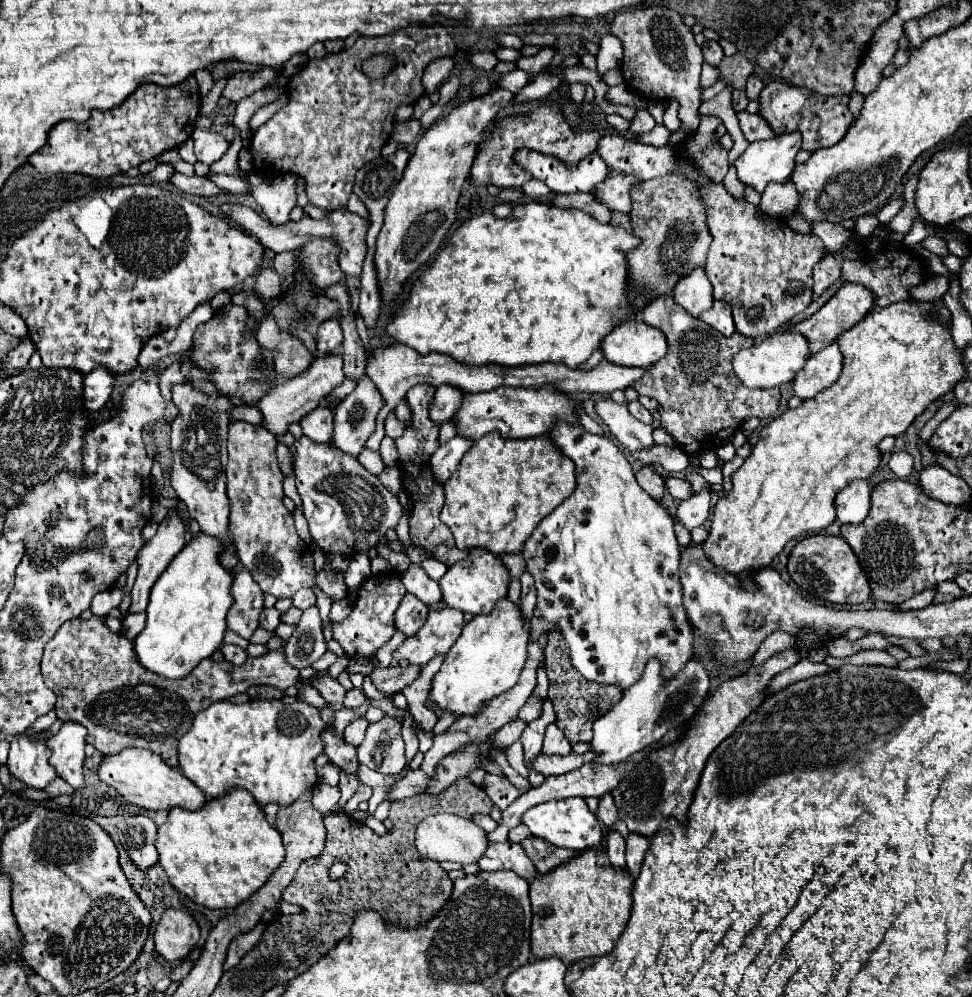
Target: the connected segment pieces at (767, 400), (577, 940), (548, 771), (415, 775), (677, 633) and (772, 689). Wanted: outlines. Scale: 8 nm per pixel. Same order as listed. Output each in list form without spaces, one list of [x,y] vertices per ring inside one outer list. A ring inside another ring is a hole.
[[[661,296],[655,302],[649,302],[643,308],[643,320],[649,326],[655,326],[659,330],[663,330],[663,334],[667,336],[667,356],[663,360],[659,360],[657,364],[653,364],[649,368],[649,374],[645,374],[639,382],[635,382],[631,388],[635,388],[639,394],[645,394],[653,400],[657,400],[661,404],[661,426],[677,440],[677,444],[687,452],[687,454],[697,454],[697,452],[707,452],[707,450],[717,450],[719,446],[723,446],[741,426],[741,422],[749,416],[757,416],[757,418],[769,418],[777,412],[779,406],[779,388],[775,390],[751,390],[747,386],[743,386],[739,382],[739,378],[735,376],[733,368],[731,368],[731,358],[735,352],[747,348],[753,344],[751,338],[735,332],[731,338],[719,334],[715,328],[707,326],[703,320],[695,320],[697,324],[687,324],[689,328],[685,328],[685,334],[677,334],[673,330],[671,324],[671,314],[673,310],[677,310],[675,302],[671,296]]]
[[[585,850],[577,858],[561,864],[559,868],[551,870],[545,876],[537,876],[529,884],[531,908],[533,908],[533,922],[531,922],[531,954],[537,960],[543,958],[559,958],[563,964],[575,964],[585,958],[605,956],[611,948],[615,948],[617,940],[621,938],[625,924],[629,920],[631,910],[631,888],[633,882],[627,870],[615,870],[609,866],[609,858],[605,850]]]
[[[587,752],[587,754],[567,754],[567,756],[547,756],[547,754],[539,754],[537,760],[531,764],[533,770],[545,774],[545,776],[559,776],[559,774],[565,774],[567,770],[573,770],[573,768],[579,768],[581,764],[585,762],[591,762],[593,760],[593,752]]]
[[[417,769],[409,772],[405,778],[401,778],[391,794],[387,796],[389,800],[403,800],[407,796],[415,796],[415,794],[423,794],[427,790],[427,786],[431,784],[431,776],[423,774],[423,770]]]
[[[565,422],[555,424],[549,436],[561,452],[573,460],[577,488],[553,514],[539,522],[531,538],[523,544],[521,554],[527,572],[535,580],[541,618],[559,630],[569,648],[571,664],[575,664],[583,678],[595,684],[629,688],[641,676],[641,658],[659,658],[663,664],[661,674],[675,678],[695,656],[695,636],[687,612],[683,610],[683,590],[679,582],[681,548],[673,532],[673,518],[657,500],[641,490],[631,464],[613,440],[589,434],[583,426],[569,426]]]
[[[801,660],[797,662],[793,668],[777,674],[771,682],[769,682],[769,692],[767,692],[767,698],[773,696],[775,692],[783,690],[785,686],[791,686],[795,682],[801,682],[801,680],[807,680],[807,678],[813,678],[813,676],[819,676],[819,674],[827,674],[831,672],[833,668],[829,668],[827,664],[817,664],[817,662],[811,662],[811,660]]]

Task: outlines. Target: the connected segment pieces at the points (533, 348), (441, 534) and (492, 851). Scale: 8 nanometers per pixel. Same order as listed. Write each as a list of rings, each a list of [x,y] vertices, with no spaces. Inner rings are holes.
[[[529,202],[515,206],[509,218],[483,212],[455,230],[435,264],[411,286],[409,300],[393,312],[385,334],[419,354],[447,354],[467,366],[563,362],[577,368],[599,348],[607,332],[625,318],[625,252],[637,244],[639,240],[623,228],[599,224],[575,208],[559,210],[551,204]]]
[[[419,384],[413,386],[407,392],[407,402],[409,408],[413,412],[411,416],[411,426],[403,432],[401,438],[395,440],[397,452],[399,452],[399,468],[403,474],[403,490],[407,492],[409,500],[411,500],[411,510],[409,510],[409,534],[411,534],[411,542],[413,546],[425,550],[431,558],[443,562],[445,566],[455,564],[457,560],[467,558],[469,550],[459,550],[455,548],[455,540],[451,538],[451,530],[447,530],[447,526],[443,526],[443,522],[439,520],[439,512],[443,508],[443,484],[435,478],[433,470],[431,470],[431,454],[439,448],[439,424],[435,424],[429,418],[429,406],[433,402],[433,394],[435,388],[429,384]]]
[[[505,842],[505,844],[489,844],[487,852],[479,858],[479,868],[485,872],[497,872],[497,870],[513,870],[527,882],[531,882],[537,876],[537,870],[527,858],[521,844]]]

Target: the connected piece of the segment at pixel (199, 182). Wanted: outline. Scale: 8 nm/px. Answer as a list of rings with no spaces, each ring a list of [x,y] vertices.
[[[173,174],[173,178],[169,180],[173,186],[177,186],[179,190],[183,190],[185,194],[191,196],[207,196],[207,198],[217,198],[217,196],[225,196],[227,192],[217,188],[209,178],[199,178],[199,176],[183,176],[183,174]]]

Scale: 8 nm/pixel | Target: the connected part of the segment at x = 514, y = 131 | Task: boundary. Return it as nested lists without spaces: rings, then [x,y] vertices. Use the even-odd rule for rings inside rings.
[[[535,102],[535,108],[529,114],[505,116],[493,124],[493,130],[479,144],[477,156],[471,166],[471,180],[475,182],[475,186],[493,184],[499,188],[521,188],[533,176],[529,176],[527,170],[523,170],[519,162],[515,162],[517,150],[527,148],[547,156],[559,156],[559,160],[565,162],[567,166],[577,166],[583,158],[587,158],[587,154],[595,154],[600,138],[598,130],[573,132],[555,102],[553,104]]]

